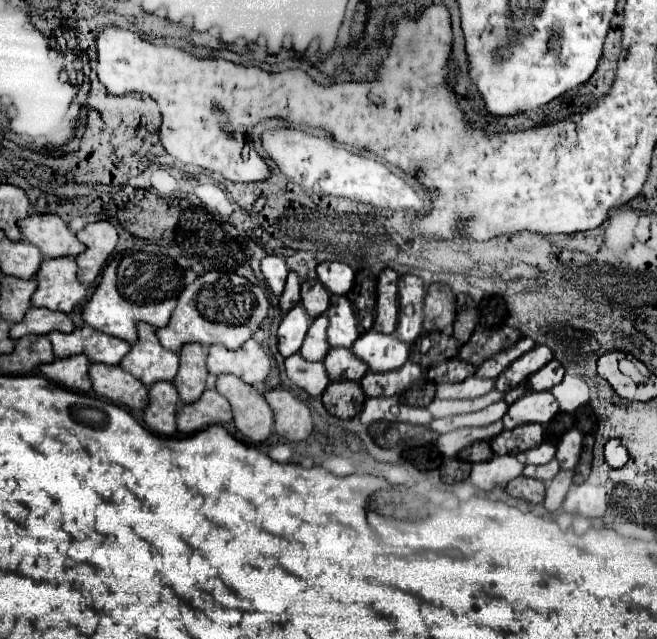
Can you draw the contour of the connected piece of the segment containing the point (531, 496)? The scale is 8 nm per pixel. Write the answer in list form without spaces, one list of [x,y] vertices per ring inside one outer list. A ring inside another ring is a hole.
[[[514,478],[508,486],[506,492],[514,498],[526,500],[530,504],[542,504],[544,502],[544,482],[536,480],[536,478]]]

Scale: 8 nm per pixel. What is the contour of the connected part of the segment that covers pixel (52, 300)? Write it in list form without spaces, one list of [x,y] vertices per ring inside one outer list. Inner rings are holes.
[[[72,256],[44,260],[34,276],[38,288],[30,300],[32,306],[71,313],[86,298],[86,286],[76,280],[76,268]]]

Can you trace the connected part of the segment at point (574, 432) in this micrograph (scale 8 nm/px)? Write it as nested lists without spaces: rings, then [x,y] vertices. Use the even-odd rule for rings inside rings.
[[[578,428],[568,430],[556,450],[556,460],[560,462],[562,470],[574,470],[574,466],[578,464],[580,458],[580,450],[582,450],[582,438],[584,434]]]

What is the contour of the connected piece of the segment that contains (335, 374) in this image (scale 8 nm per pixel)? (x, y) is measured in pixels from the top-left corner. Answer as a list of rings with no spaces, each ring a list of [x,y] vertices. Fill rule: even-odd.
[[[332,348],[324,358],[324,366],[332,382],[338,380],[358,382],[368,372],[368,366],[360,358],[354,358],[354,354],[350,354],[350,350],[346,348]]]

